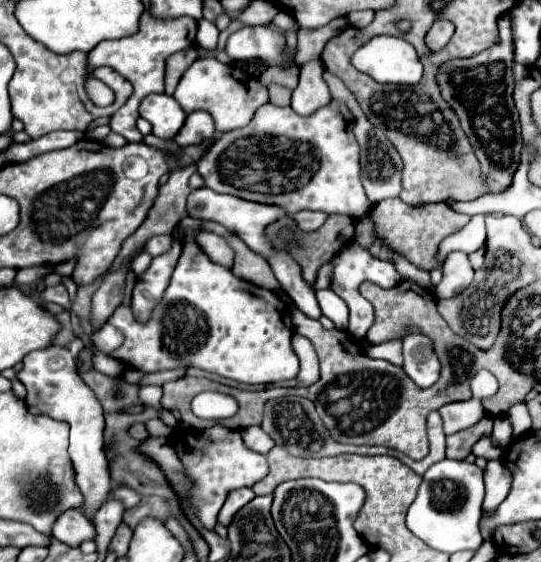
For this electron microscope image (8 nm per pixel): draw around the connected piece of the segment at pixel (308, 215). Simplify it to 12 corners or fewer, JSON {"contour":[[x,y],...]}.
{"contour":[[299,211],[293,215],[299,229],[319,229],[327,213]]}

